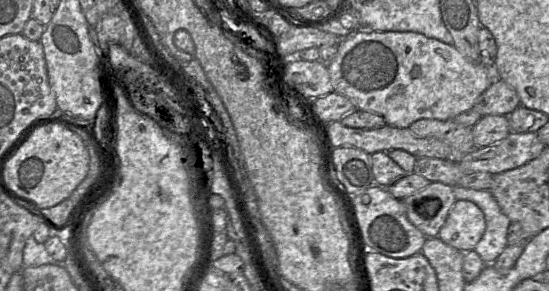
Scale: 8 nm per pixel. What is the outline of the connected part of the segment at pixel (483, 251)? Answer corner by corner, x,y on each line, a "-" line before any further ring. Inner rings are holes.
456,185
453,187
456,200
475,203
485,217
485,232
474,250
485,264
493,264
508,246
507,233
511,220
502,212
489,190
475,190

